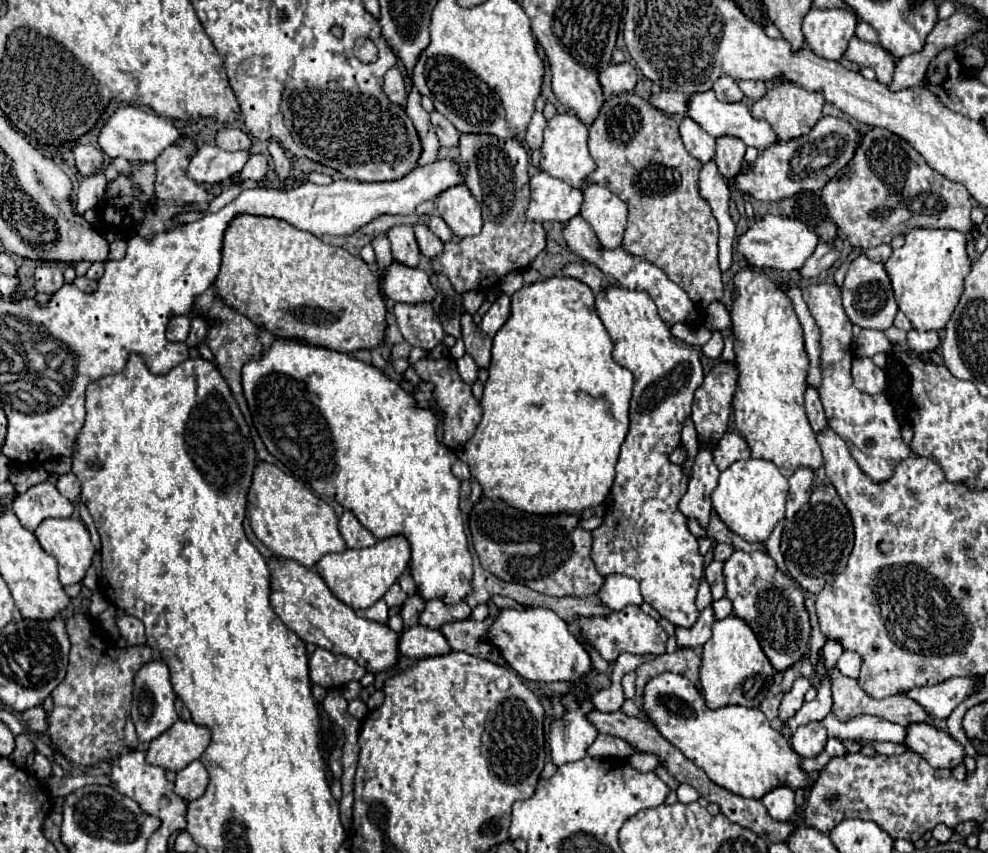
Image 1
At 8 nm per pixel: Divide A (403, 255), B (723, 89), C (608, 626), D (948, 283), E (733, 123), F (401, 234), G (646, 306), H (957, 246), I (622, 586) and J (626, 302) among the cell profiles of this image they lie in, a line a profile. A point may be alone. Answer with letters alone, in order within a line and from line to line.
A F
B
C
D H
E
G J
I

